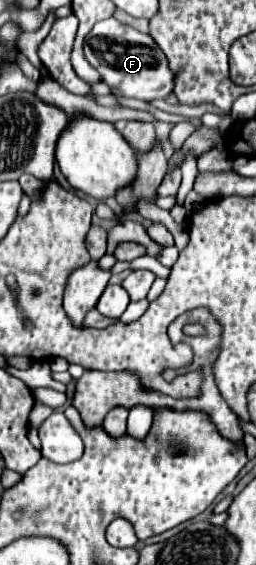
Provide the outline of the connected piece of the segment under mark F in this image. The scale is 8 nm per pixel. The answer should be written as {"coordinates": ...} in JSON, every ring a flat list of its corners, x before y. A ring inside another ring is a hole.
{"coordinates":[[106,18,94,24,84,38,84,56,116,96,152,102,164,100,174,88,174,74,170,72,168,60,152,36,124,26,116,18]]}

